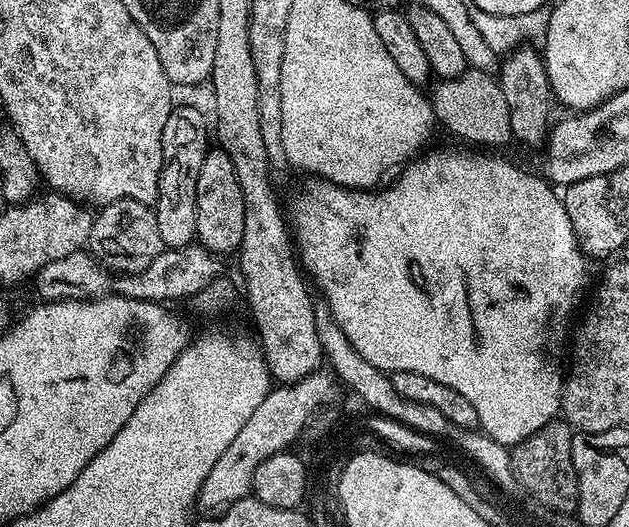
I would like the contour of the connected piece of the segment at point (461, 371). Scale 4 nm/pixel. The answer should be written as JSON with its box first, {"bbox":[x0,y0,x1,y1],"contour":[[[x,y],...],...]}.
{"bbox":[290,151,588,445],"contour":[[[468,151],[421,154],[399,172],[401,175],[396,183],[390,184],[385,191],[339,187],[325,179],[309,178],[304,191],[298,192],[292,199],[290,227],[294,232],[294,247],[301,268],[313,284],[316,282],[320,286],[324,294],[323,302],[327,304],[338,328],[366,362],[385,373],[418,373],[422,377],[430,377],[430,381],[438,381],[454,389],[454,393],[462,393],[462,397],[474,405],[480,431],[496,442],[515,445],[535,431],[542,430],[561,414],[560,396],[564,394],[566,375],[562,367],[560,371],[560,346],[564,343],[564,330],[568,327],[572,306],[588,279],[588,259],[580,252],[577,232],[573,230],[570,217],[566,217],[564,200],[553,184],[539,174],[531,175],[504,159],[491,159],[488,153],[476,154],[480,155],[471,155]]]}

